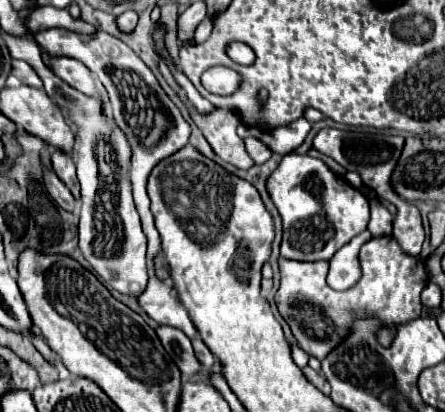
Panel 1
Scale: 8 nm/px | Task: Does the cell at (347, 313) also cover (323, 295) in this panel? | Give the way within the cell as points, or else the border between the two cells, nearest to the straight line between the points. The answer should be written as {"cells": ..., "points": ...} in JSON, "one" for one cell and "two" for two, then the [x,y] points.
{"cells":"one","points":[[323,303]]}

